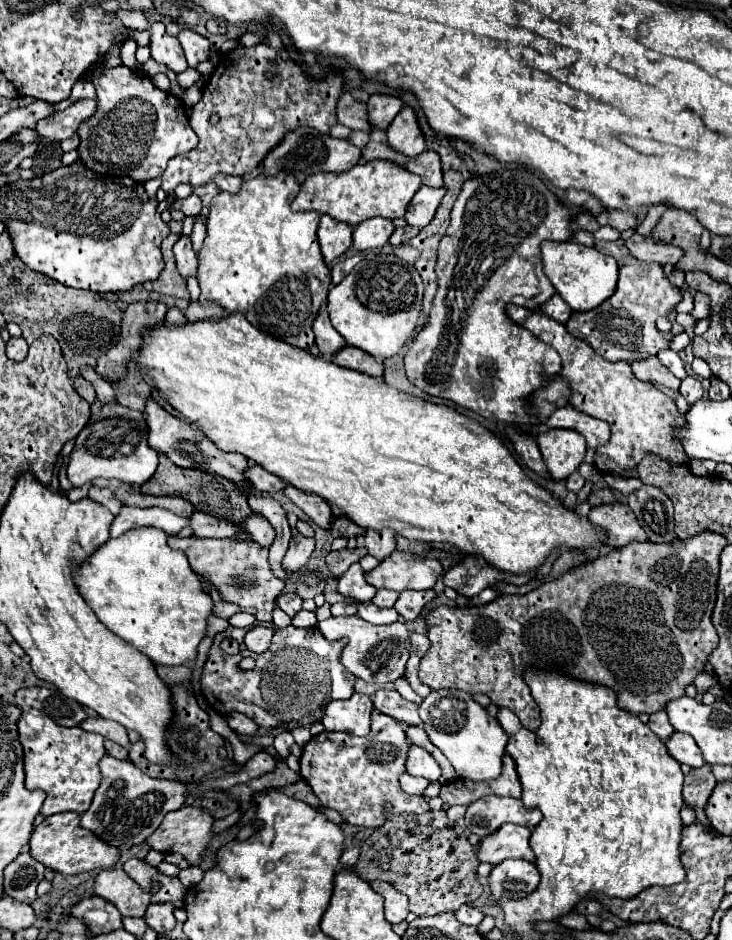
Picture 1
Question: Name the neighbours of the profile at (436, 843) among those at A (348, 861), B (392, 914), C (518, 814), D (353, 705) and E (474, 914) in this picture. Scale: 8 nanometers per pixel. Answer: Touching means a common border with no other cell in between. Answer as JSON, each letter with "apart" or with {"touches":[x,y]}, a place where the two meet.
{"A":{"touches":[358,858]},"B":{"touches":[395,890]},"C":{"touches":[464,828]},"D":"apart","E":{"touches":[461,905]}}

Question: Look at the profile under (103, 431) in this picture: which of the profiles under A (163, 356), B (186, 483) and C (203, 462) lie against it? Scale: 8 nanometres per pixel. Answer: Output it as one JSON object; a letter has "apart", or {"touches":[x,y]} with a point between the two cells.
{"A":"apart","B":{"touches":[153,473]},"C":{"touches":[147,434]}}

